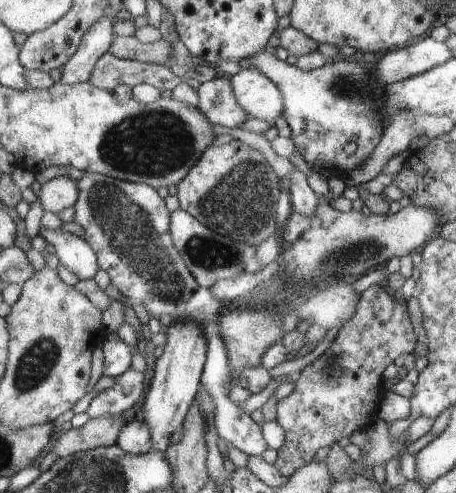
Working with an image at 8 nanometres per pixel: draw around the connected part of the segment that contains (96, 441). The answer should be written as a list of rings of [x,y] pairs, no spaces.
[[[123,415],[89,419],[82,427],[69,429],[60,438],[55,439],[52,453],[58,457],[68,457],[98,447],[114,445],[126,424]]]

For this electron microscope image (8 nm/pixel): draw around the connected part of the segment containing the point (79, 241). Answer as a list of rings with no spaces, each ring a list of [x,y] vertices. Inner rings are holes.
[[[41,224],[37,234],[54,248],[59,263],[73,272],[78,280],[94,280],[101,270],[97,253],[85,240],[65,230],[47,228]]]

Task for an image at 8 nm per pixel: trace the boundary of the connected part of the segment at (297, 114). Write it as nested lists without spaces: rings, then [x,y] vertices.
[[[272,50],[257,52],[251,56],[250,62],[255,64],[269,80],[279,85],[279,90],[285,98],[284,117],[291,127],[291,138],[295,142],[302,158],[311,166],[314,171],[319,166],[331,166],[335,170],[336,177],[344,178],[345,175],[357,168],[361,168],[375,152],[375,148],[381,144],[386,125],[389,118],[383,114],[385,106],[385,87],[365,66],[355,64],[352,59],[332,60],[317,70],[304,71],[296,64],[291,65],[279,60]]]

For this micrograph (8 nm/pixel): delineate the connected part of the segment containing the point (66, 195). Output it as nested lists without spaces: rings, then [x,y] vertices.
[[[69,176],[55,177],[48,180],[38,192],[38,199],[43,210],[59,214],[65,208],[75,206],[79,198],[79,180]]]

